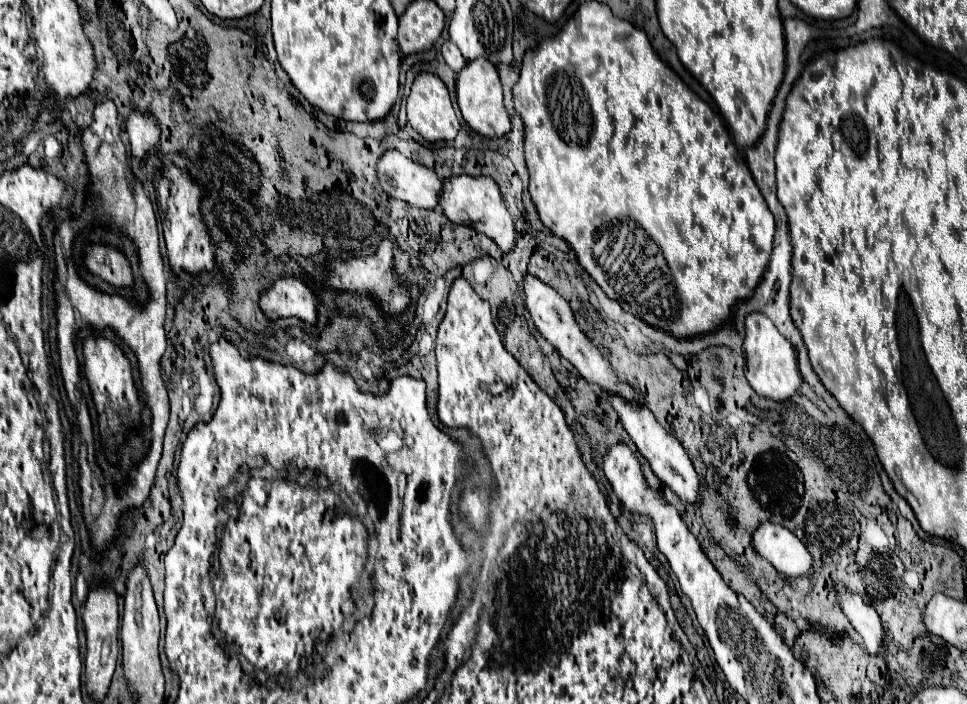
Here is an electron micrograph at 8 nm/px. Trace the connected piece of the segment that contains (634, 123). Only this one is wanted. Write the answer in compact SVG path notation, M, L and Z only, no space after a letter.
M584 2L578 8L576 28L578 36L570 38L570 42L550 42L550 38L546 38L538 44L538 48L526 52L520 80L514 86L514 106L522 116L526 130L524 152L530 172L530 194L538 216L544 226L548 226L556 236L564 238L572 246L580 266L592 276L592 280L596 280L604 294L616 300L626 312L638 316L652 328L670 332L676 338L708 334L720 328L720 324L728 324L732 320L734 304L752 296L756 284L762 280L764 268L768 268L768 256L772 252L774 216L768 210L764 196L756 188L756 182L752 180L744 158L736 150L722 118L714 114L712 108L702 102L676 76L676 72L658 58L640 28L632 26L628 20L616 18L610 8L606 8L606 4L598 2Z

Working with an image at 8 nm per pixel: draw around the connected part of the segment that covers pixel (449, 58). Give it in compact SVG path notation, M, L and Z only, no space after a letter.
M446 40L444 44L442 44L442 56L444 56L444 60L446 60L446 64L454 70L454 72L460 72L464 66L466 66L466 60L462 58L462 54L460 54L460 50L456 48L456 44L452 44L450 40Z

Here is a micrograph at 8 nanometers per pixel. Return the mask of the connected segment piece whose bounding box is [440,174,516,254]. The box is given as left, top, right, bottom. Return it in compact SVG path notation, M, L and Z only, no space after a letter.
M464 174L458 178L450 178L450 184L452 184L452 188L444 190L440 194L440 208L446 214L446 218L456 224L472 224L472 228L476 232L492 238L504 254L510 252L516 244L516 230L514 230L512 216L506 210L506 204L502 200L500 188L494 182L494 178L490 178L490 176L474 178L474 176Z

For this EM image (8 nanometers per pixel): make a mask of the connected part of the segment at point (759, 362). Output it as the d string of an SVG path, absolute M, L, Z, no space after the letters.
M752 312L746 316L746 336L744 336L744 356L746 356L746 380L754 388L756 394L770 400L788 400L796 394L802 384L802 376L798 372L798 362L794 354L794 346L776 330L762 332L760 328L776 328L772 320L760 312Z

